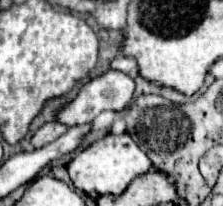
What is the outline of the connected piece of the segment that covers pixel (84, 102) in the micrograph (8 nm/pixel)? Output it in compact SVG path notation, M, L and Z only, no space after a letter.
M108 70L84 84L78 96L58 112L58 120L66 126L78 126L92 122L104 110L124 110L130 104L134 90L136 84L128 74Z

